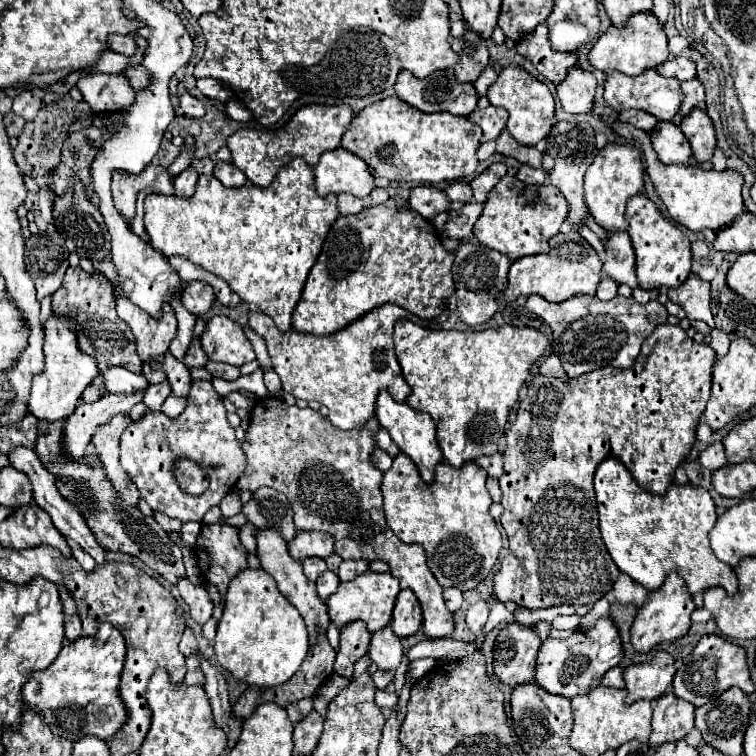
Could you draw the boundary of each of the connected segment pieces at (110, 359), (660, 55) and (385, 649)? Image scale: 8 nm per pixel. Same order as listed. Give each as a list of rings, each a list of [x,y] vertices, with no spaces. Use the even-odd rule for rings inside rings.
[[[80,266],[70,268],[64,276],[62,286],[52,296],[52,310],[54,312],[68,312],[78,322],[78,342],[80,350],[92,354],[98,362],[100,370],[108,366],[122,366],[132,372],[142,372],[142,360],[136,354],[134,334],[130,326],[118,318],[112,284],[102,276],[90,276]]]
[[[636,12],[628,18],[624,28],[610,26],[606,34],[598,38],[594,48],[588,52],[588,60],[594,68],[602,72],[618,70],[628,76],[638,76],[646,68],[656,68],[658,64],[666,62],[670,56],[668,52],[668,36],[664,32],[664,26],[658,22],[654,12]]]
[[[384,626],[372,634],[368,656],[374,664],[378,664],[380,670],[395,671],[400,666],[404,650],[400,638],[392,632],[390,626]]]

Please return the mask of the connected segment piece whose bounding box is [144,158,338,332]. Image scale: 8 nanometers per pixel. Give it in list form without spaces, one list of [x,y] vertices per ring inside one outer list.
[[[294,158],[280,168],[268,188],[258,188],[250,182],[244,184],[244,188],[226,188],[212,174],[202,174],[196,182],[196,192],[190,198],[148,194],[144,226],[154,250],[160,250],[164,256],[184,256],[226,280],[232,292],[272,316],[276,326],[286,332],[292,328],[292,312],[300,300],[306,276],[314,266],[322,250],[322,242],[336,218],[336,194],[322,198],[314,188],[312,168],[302,158]]]

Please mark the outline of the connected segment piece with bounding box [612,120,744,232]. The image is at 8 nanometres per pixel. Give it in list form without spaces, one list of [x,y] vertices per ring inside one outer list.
[[[613,122],[612,128],[621,137],[638,140],[642,144],[644,156],[646,156],[646,172],[654,184],[656,194],[660,196],[660,200],[664,202],[664,206],[668,208],[668,214],[682,226],[686,226],[688,230],[720,230],[724,226],[728,226],[742,210],[744,210],[744,202],[742,202],[742,184],[744,184],[744,176],[738,170],[702,170],[700,166],[664,166],[662,162],[658,162],[656,152],[650,146],[650,138],[644,130],[636,129],[629,123]]]

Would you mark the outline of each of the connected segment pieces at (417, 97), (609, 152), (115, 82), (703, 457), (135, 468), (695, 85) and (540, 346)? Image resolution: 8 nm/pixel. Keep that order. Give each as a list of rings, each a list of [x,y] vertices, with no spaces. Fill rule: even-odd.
[[[452,68],[436,70],[426,78],[416,78],[412,72],[404,70],[398,74],[394,90],[396,90],[398,98],[402,98],[404,102],[408,102],[410,106],[414,106],[422,112],[444,112],[446,110],[446,112],[452,112],[458,116],[468,116],[476,108],[476,102],[478,102],[478,94],[476,94],[474,86],[470,82],[456,80]]]
[[[606,144],[594,156],[594,162],[588,166],[584,176],[584,198],[592,210],[594,220],[606,230],[626,230],[628,222],[624,218],[626,200],[644,190],[644,164],[642,154],[636,146],[630,144]]]
[[[122,72],[120,74],[88,74],[80,78],[78,82],[80,82],[80,92],[82,92],[84,102],[88,102],[88,106],[96,114],[106,112],[106,110],[124,110],[128,108],[128,104],[134,102],[134,90],[128,86]]]
[[[714,442],[710,444],[706,450],[700,452],[700,464],[708,470],[718,470],[722,466],[726,466],[726,454],[724,454],[724,446],[722,442]]]
[[[192,380],[188,406],[178,418],[170,418],[160,410],[146,410],[140,420],[128,424],[120,438],[120,464],[136,482],[140,496],[146,498],[152,510],[182,522],[202,522],[204,514],[212,506],[218,506],[222,498],[234,488],[236,480],[244,472],[246,456],[234,436],[234,428],[226,420],[222,396],[214,390],[210,380]],[[182,458],[196,462],[204,470],[218,466],[218,470],[210,472],[210,486],[204,494],[194,496],[180,490],[174,470]]]
[[[698,78],[686,80],[680,86],[682,86],[682,92],[684,92],[684,102],[680,106],[680,116],[686,116],[694,106],[704,104],[704,86],[702,86],[702,82],[698,82]]]
[[[402,318],[394,326],[394,344],[404,380],[412,388],[406,404],[432,416],[444,460],[458,468],[468,460],[476,460],[482,454],[494,454],[498,450],[498,438],[506,430],[508,414],[518,400],[520,386],[528,380],[528,368],[542,358],[542,352],[548,346],[548,336],[536,328],[512,324],[498,326],[498,330],[428,330],[416,326],[408,318]]]

